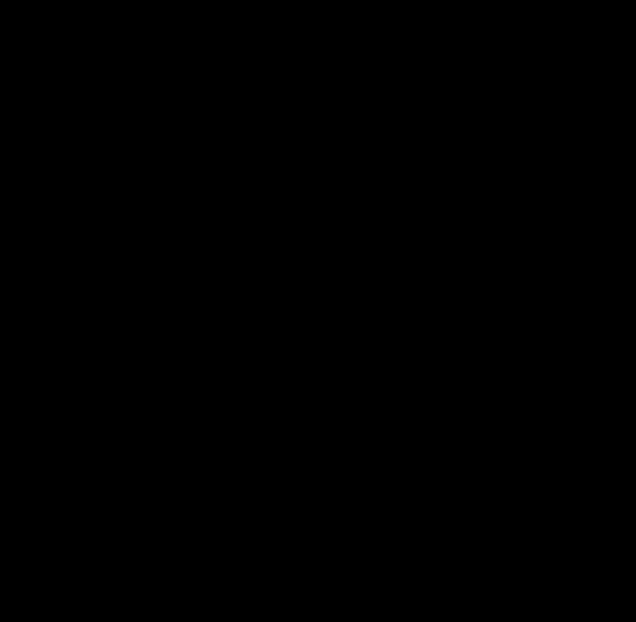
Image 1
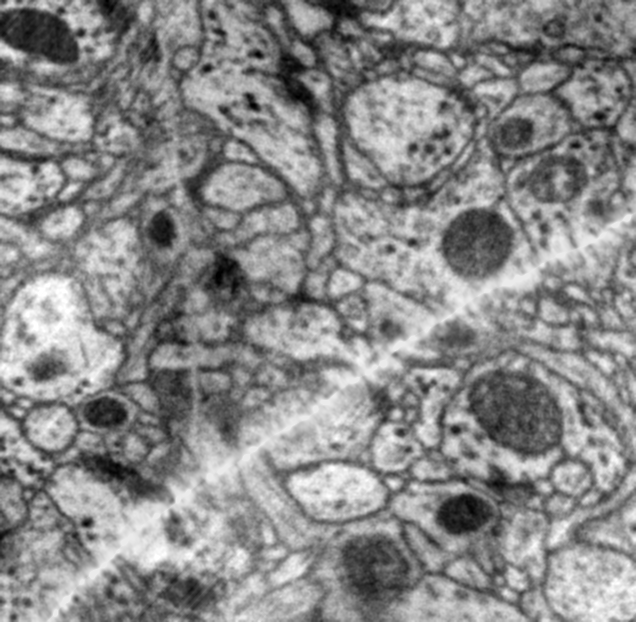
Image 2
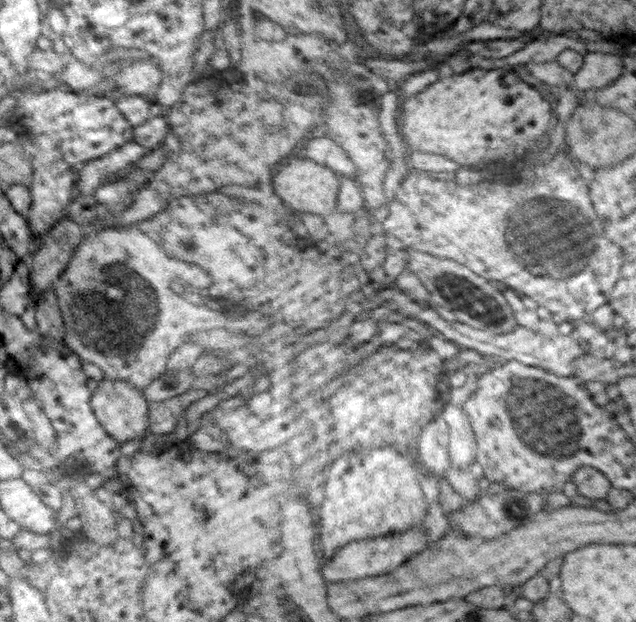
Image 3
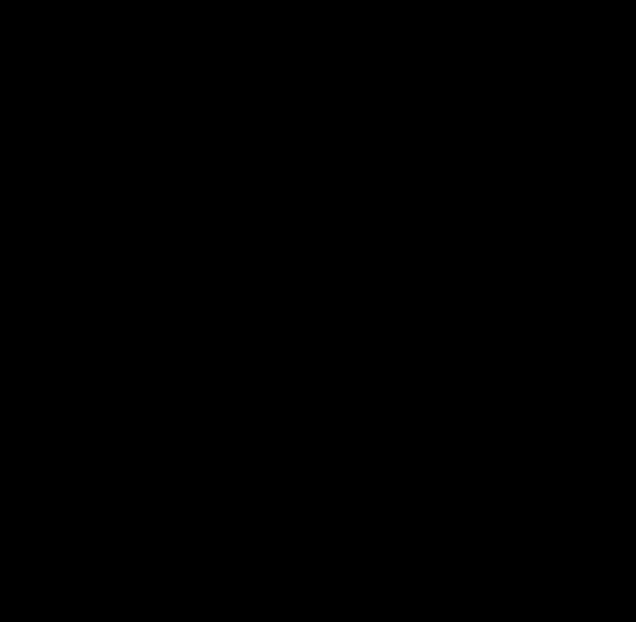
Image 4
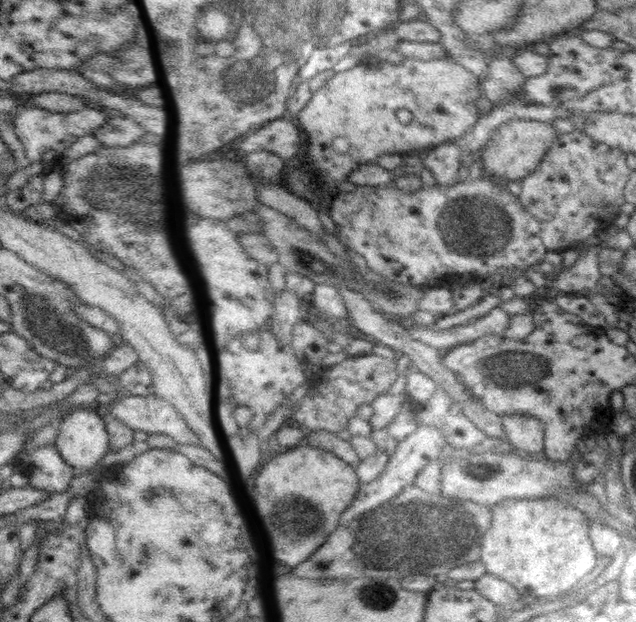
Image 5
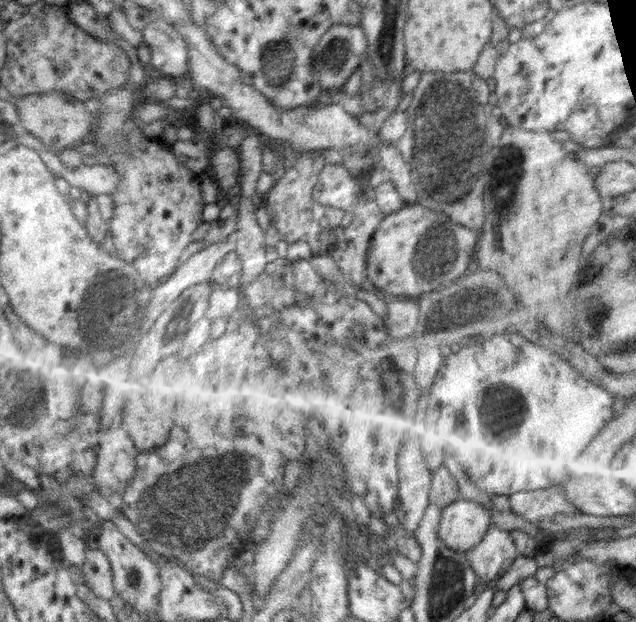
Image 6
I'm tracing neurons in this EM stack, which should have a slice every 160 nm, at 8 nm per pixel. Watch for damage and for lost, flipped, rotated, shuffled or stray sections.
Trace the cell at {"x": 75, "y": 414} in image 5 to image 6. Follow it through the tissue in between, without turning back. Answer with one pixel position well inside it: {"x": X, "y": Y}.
{"x": 462, "y": 524}

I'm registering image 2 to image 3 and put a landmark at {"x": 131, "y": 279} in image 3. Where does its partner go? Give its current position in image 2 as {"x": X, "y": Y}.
{"x": 60, "y": 322}

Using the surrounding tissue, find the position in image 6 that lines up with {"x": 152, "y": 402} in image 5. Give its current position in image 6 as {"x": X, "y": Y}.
{"x": 397, "y": 452}

